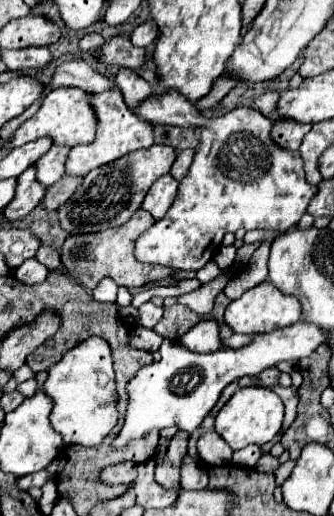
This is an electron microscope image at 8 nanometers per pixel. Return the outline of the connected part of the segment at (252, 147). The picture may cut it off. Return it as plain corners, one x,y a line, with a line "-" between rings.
166,91
166,95
150,95
150,99
138,105
138,115
152,123
164,125
186,125
186,127
200,127
200,147
194,155
194,163
188,175
180,181
180,189
176,201
172,203
170,211
156,221
148,231
144,231
136,241
136,259
142,263
158,263
168,265
180,271
198,271
202,269
216,253
216,247
222,243
226,233
236,233
238,229
276,229
288,231
294,227
300,217
306,213
310,199
314,197
316,187
306,183
304,163
298,151
286,151
278,147
274,139
270,139
272,119
264,117
254,107
238,107
222,117
206,119
202,117
196,107
178,95
178,91

